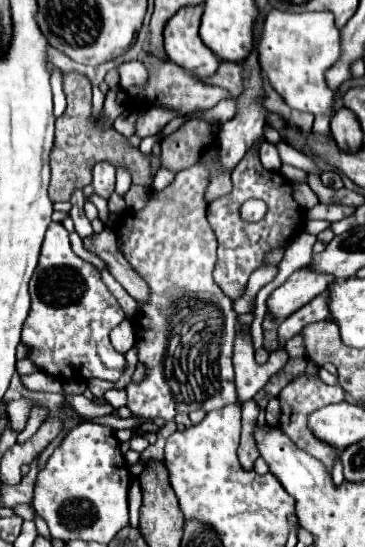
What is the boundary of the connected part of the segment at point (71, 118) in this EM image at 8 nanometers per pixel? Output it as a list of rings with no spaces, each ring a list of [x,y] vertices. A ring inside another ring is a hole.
[[[64,74],[64,94],[68,100],[66,112],[56,120],[56,138],[50,154],[52,180],[50,188],[68,188],[86,186],[92,180],[92,166],[96,162],[110,162],[112,166],[126,166],[132,172],[132,182],[150,188],[152,186],[152,154],[142,154],[138,148],[132,148],[122,134],[116,130],[98,130],[98,120],[90,122],[92,108],[92,88],[86,76]]]

